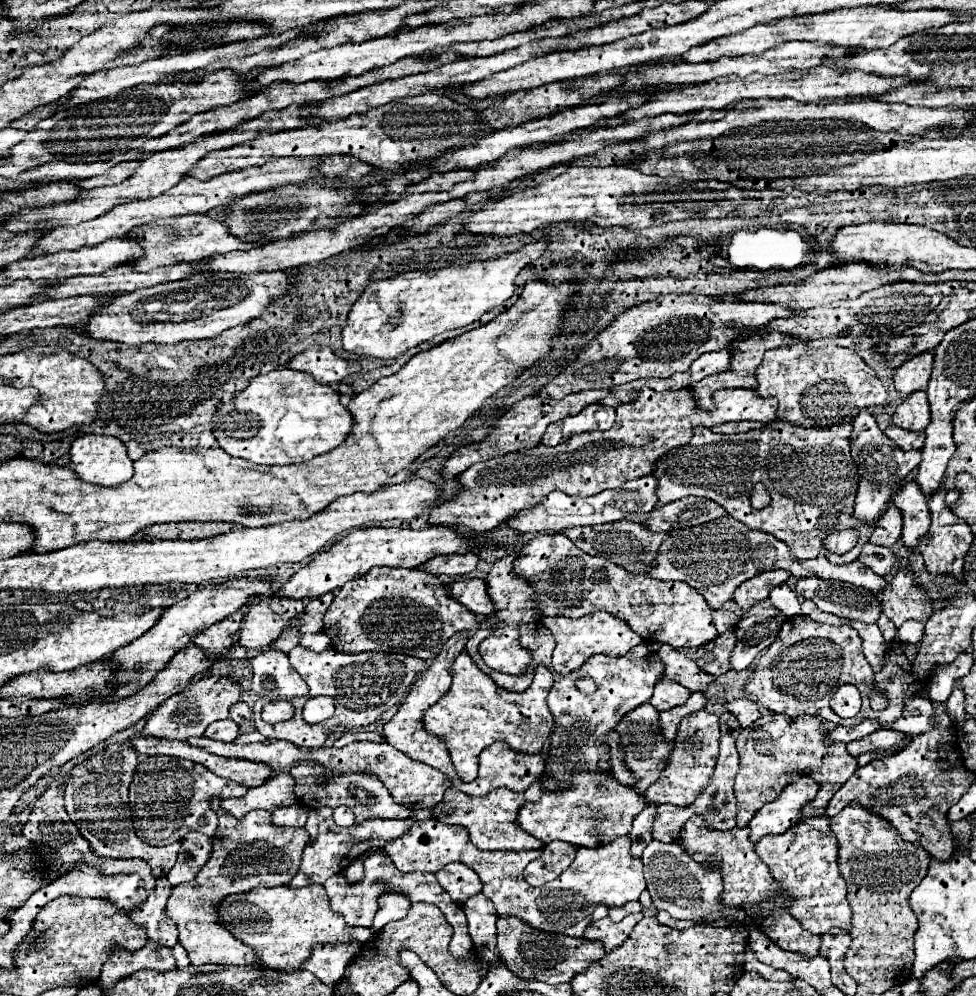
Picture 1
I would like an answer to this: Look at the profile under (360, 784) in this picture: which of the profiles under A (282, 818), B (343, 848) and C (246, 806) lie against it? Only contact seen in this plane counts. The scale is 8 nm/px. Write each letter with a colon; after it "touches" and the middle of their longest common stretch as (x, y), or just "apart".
A: touches (302, 804)
B: touches (384, 818)
C: touches (294, 785)

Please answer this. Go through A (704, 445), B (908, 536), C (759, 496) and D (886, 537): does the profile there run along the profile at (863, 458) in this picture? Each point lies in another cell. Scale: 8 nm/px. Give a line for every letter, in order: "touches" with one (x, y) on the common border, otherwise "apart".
A: touches (857, 471)
B: touches (896, 493)
C: apart
D: touches (883, 512)

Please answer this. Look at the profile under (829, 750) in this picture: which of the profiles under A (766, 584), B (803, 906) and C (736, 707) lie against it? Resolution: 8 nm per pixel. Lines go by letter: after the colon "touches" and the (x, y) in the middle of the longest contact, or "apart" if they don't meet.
A: apart
B: touches (813, 817)
C: touches (750, 723)

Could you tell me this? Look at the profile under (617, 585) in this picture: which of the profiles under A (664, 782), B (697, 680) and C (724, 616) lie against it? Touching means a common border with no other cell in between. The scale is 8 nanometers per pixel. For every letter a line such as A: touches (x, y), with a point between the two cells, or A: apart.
A: apart
B: touches (669, 645)
C: touches (713, 622)

